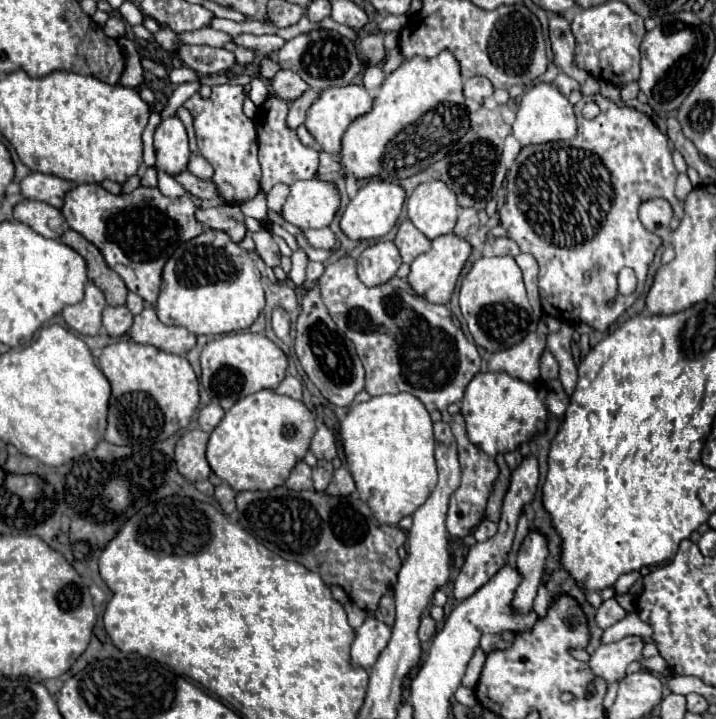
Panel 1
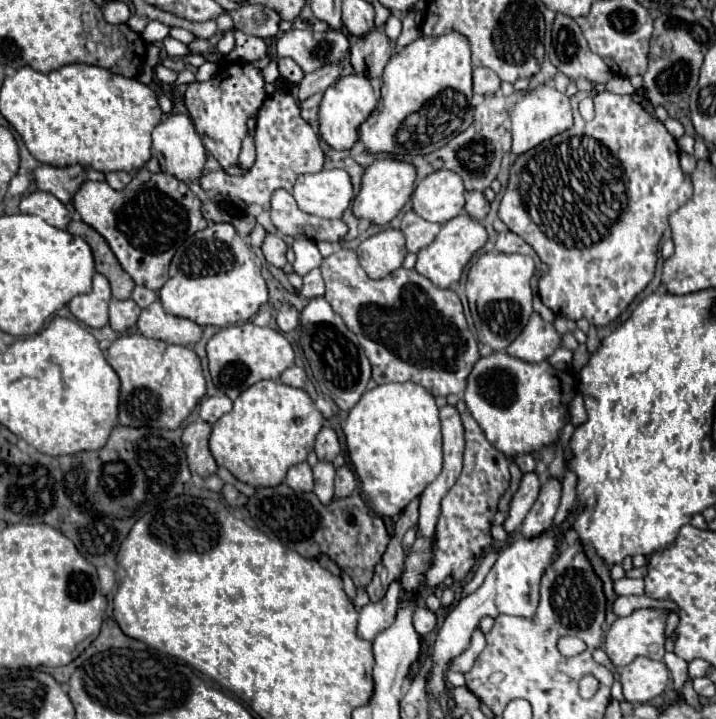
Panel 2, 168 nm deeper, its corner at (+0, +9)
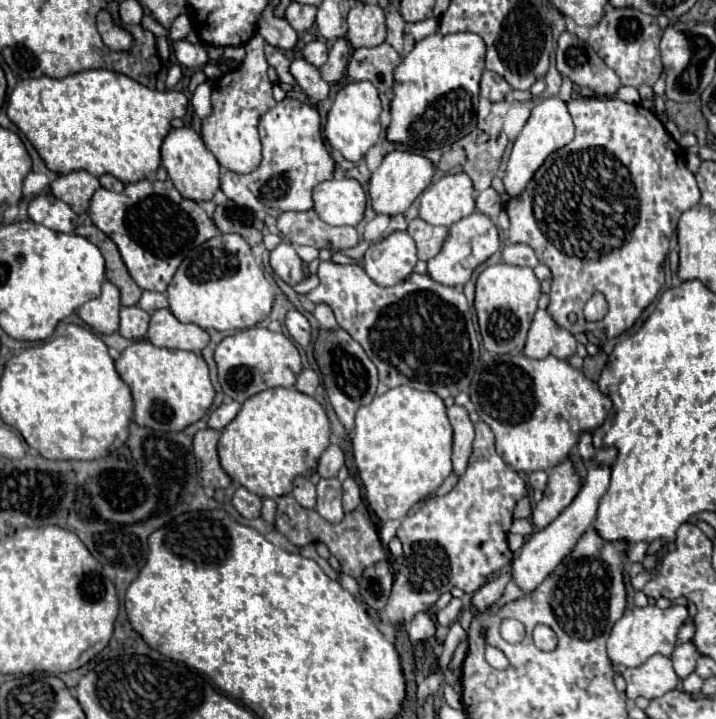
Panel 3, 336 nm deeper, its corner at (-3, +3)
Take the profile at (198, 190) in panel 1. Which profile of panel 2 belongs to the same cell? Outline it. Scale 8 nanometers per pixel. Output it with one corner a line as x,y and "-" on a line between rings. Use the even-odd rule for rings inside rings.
275,91
269,95
259,113
257,113
257,129
255,129
255,147
257,159
251,171
243,177
231,177
225,171
209,171
199,179
201,189
215,191
221,195
235,195
245,203
257,203
263,209
269,209
269,197
275,189
283,187
291,191
297,175
301,173
317,173
323,169
323,149
319,137
299,115
299,103
285,91

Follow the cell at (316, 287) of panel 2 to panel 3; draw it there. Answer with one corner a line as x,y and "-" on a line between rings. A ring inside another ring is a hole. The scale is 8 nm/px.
316,305
314,317
320,323
320,327
324,327
324,329
336,329
338,327
338,323
334,319
334,313
332,313
332,309
328,305

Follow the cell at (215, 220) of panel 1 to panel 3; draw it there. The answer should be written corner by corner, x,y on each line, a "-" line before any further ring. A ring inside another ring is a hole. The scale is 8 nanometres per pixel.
218,205
214,211
214,223
222,233
238,233
252,247
262,241
264,223
254,217
254,213
246,207
238,205

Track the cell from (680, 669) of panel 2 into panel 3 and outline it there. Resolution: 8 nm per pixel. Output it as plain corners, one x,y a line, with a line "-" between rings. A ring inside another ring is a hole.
692,641
680,643
676,645
674,653
672,653
672,663
674,663
674,671
680,679
688,677
694,669
696,669
696,661
698,661
700,653
696,651
696,645

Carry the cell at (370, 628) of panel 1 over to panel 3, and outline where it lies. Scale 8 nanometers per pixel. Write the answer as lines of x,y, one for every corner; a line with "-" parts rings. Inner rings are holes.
478,421
474,451
470,455
468,469
460,477
458,485
446,495
424,499
420,503
420,507
412,509
402,519
402,527
398,527
398,531
396,531
396,537
400,539
402,547
404,547
404,561
396,573
390,601
388,601
386,609
380,613
380,619
384,623
390,623
392,627
396,627
398,623
410,623
418,611
428,611
430,607
434,607
438,597
446,591
452,591
452,587
458,587
464,593
472,595
488,581
488,577
492,573
508,567
514,559
514,553
508,549
506,537
508,537
508,531
512,525
514,507
526,493
528,493
528,489
526,489
524,479
516,471
512,471
502,461
502,457
496,453
492,429
484,421

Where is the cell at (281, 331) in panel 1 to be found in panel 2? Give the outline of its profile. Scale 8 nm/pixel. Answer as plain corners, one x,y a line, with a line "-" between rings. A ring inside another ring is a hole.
285,303
281,309
279,309
279,313
277,313
277,325
279,325
279,329
285,333
285,331
293,331
297,325
299,325
299,311
293,307
293,305
289,305
289,303

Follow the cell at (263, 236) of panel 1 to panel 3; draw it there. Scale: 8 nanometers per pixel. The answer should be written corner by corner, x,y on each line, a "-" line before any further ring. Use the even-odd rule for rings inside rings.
280,243
272,253
270,253
270,265
274,273
288,285
298,285
306,279
306,273
302,269
302,259
294,251
290,243

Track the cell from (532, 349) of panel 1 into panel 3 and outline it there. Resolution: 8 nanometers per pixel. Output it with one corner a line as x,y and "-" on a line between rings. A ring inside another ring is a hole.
538,309
528,333
524,353
526,357
534,359
548,357
550,353
558,359
568,359
576,353
576,339
570,331
558,327
546,311

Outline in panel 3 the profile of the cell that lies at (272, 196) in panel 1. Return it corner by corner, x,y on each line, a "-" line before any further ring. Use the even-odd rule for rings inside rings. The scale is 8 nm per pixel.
314,209
310,211
286,211
278,217
280,233
296,245
312,245
316,249
344,251
358,243
354,227
334,227
324,223

